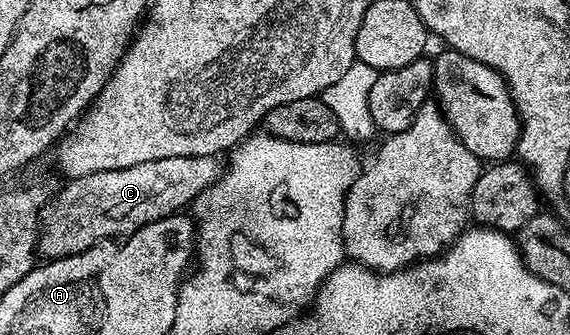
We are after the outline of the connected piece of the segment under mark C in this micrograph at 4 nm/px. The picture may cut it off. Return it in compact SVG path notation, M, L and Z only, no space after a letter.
M176 157L175 159L155 159L151 163L135 163L135 167L123 167L119 171L99 171L95 175L87 175L86 177L75 177L68 182L69 186L62 191L61 194L52 198L51 204L48 206L47 212L43 217L43 224L39 234L39 253L42 258L56 259L59 257L70 257L76 253L87 251L92 245L97 245L101 241L110 239L124 239L130 233L134 233L139 227L143 227L152 221L158 221L164 217L170 217L172 213L180 213L186 207L192 206L193 200L199 196L202 191L219 180L223 172L223 165L217 157Z

